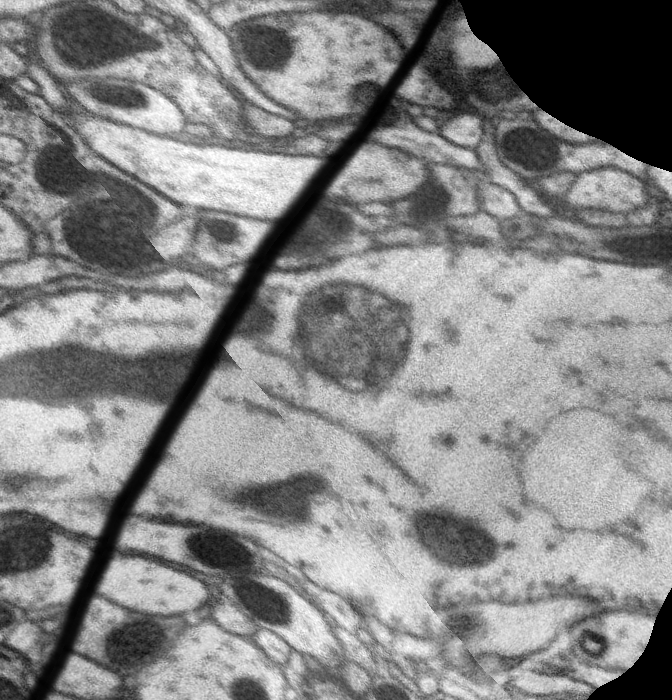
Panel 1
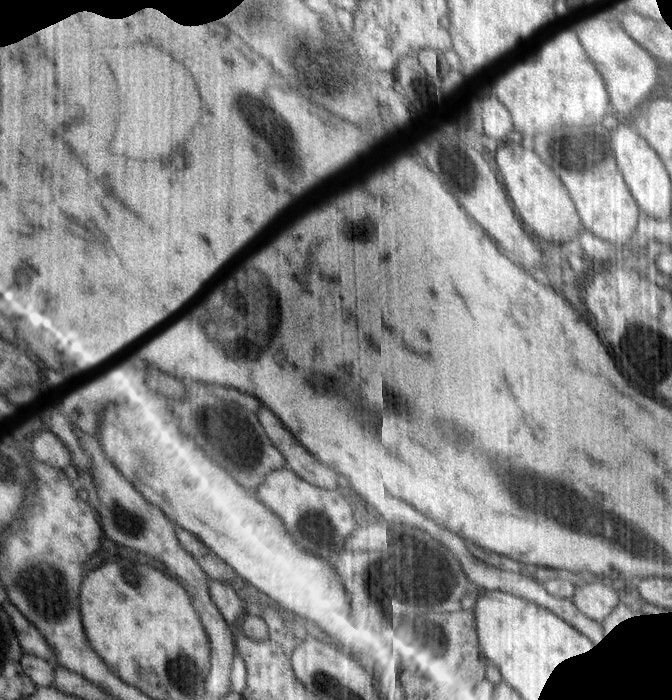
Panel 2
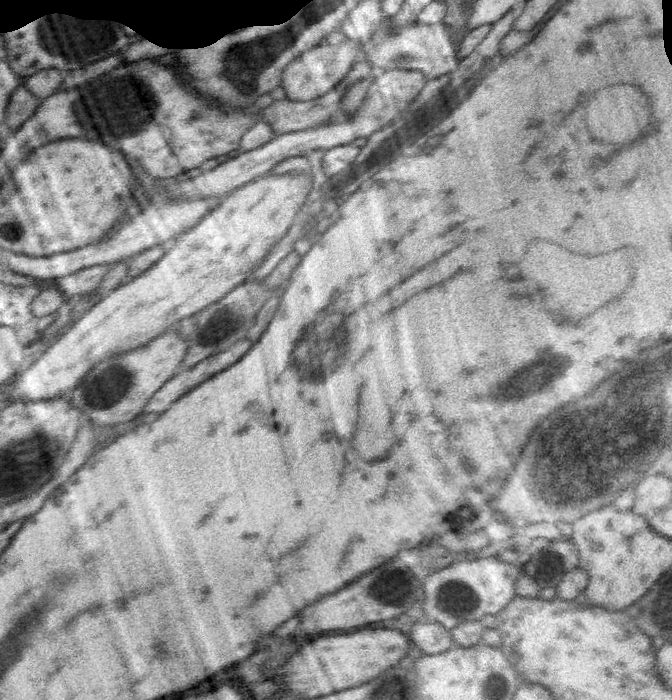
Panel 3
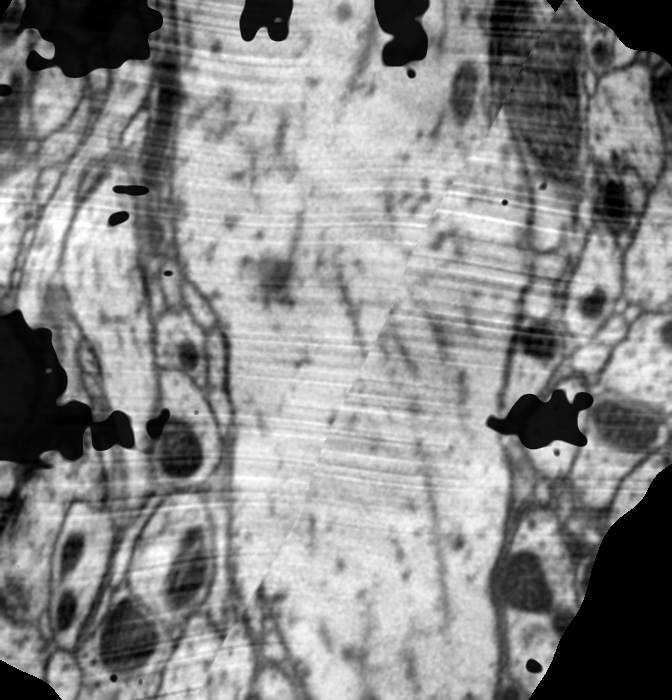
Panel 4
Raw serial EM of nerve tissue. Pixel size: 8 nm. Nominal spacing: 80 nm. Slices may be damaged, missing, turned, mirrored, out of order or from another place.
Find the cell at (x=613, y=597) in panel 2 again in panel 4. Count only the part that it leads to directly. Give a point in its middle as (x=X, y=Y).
(x=272, y=690)

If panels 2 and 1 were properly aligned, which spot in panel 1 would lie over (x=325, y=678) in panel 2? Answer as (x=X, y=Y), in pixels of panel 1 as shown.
(x=132, y=97)

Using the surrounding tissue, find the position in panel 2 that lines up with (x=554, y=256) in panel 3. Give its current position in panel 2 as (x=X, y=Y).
(x=132, y=129)

